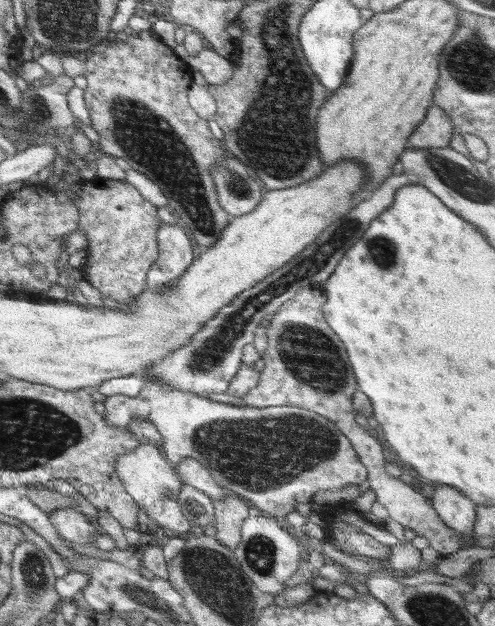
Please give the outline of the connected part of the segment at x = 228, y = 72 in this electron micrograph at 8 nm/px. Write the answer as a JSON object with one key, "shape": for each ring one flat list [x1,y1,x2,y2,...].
{"shape":[[179,45,176,55,180,60,184,60,193,72,201,73,209,85,226,84,235,75,235,66,228,57,218,55,213,49,205,48,198,55,191,57,183,45]]}

